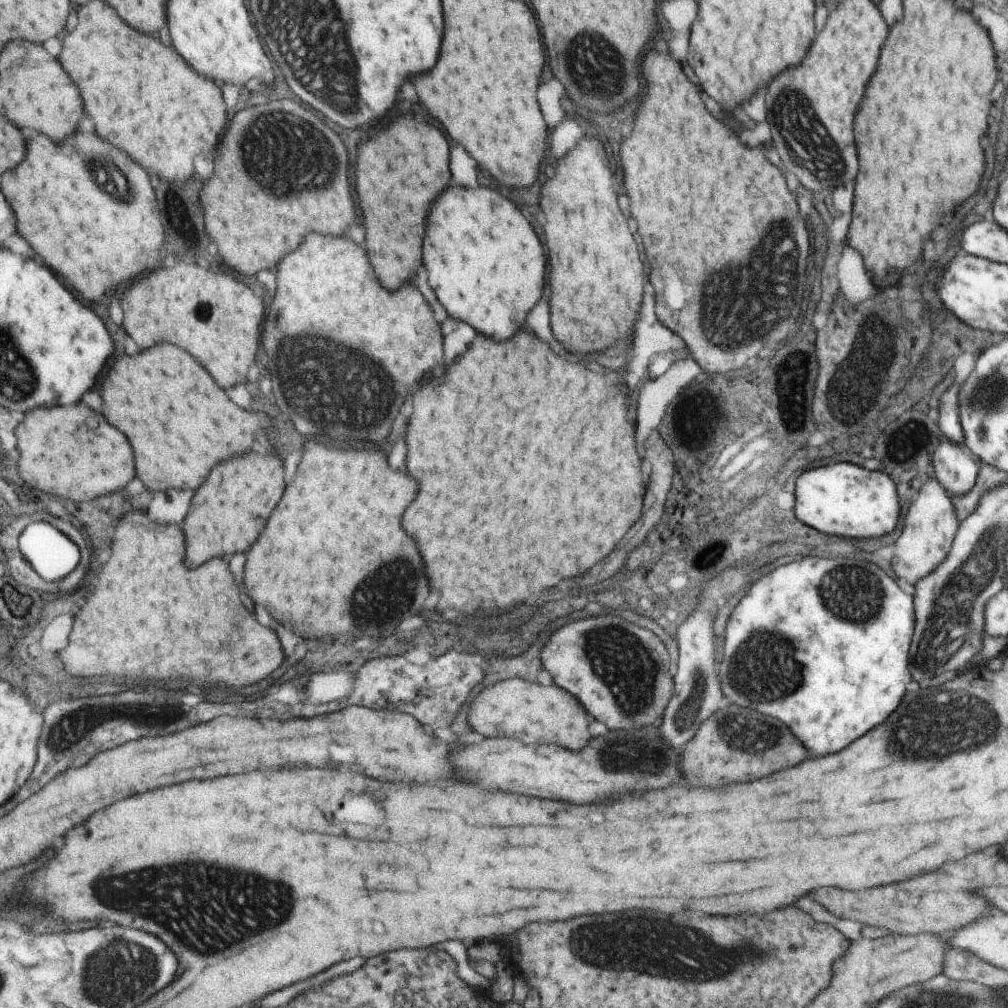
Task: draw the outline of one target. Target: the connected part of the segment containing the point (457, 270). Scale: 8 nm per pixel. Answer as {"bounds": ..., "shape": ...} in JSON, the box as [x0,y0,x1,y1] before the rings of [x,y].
{"bounds":[424,188,546,342],"shape":[[[450,188],[444,192],[444,196],[440,196],[440,200],[436,200],[436,204],[432,206],[432,216],[428,216],[424,266],[430,286],[448,314],[470,324],[480,334],[492,336],[500,342],[516,336],[516,332],[526,322],[528,312],[544,296],[546,256],[538,236],[510,200],[488,188]]]}

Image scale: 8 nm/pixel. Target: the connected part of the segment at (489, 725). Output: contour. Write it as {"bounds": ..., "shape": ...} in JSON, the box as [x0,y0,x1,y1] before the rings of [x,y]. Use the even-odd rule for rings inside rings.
{"bounds":[467,679,593,752],"shape":[[[504,679],[493,686],[489,685],[478,694],[471,704],[467,719],[472,730],[480,732],[485,737],[493,739],[506,737],[524,741],[526,745],[550,743],[578,752],[593,738],[589,731],[587,714],[588,712],[577,697],[557,685],[548,687],[539,682],[524,679]]]}

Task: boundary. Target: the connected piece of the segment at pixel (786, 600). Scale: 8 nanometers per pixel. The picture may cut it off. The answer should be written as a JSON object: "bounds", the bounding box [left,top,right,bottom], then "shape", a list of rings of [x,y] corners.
{"bounds":[713,557,914,758],"shape":[[[801,557],[800,560],[775,568],[748,588],[748,592],[744,594],[744,598],[738,602],[738,606],[732,610],[728,618],[722,650],[724,658],[717,674],[713,677],[719,680],[727,703],[738,704],[742,708],[752,708],[766,716],[784,720],[784,724],[788,724],[788,728],[792,728],[792,732],[796,732],[796,736],[800,736],[800,740],[808,744],[808,752],[812,752],[812,758],[840,752],[856,738],[864,736],[868,730],[882,724],[900,706],[900,700],[906,694],[906,684],[910,682],[908,653],[914,632],[914,605],[912,596],[904,594],[890,576],[886,580],[886,574],[876,564],[868,564],[868,561],[864,562],[864,560],[862,562],[850,560],[850,558]]]}

